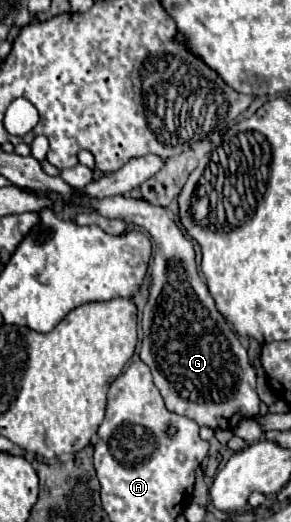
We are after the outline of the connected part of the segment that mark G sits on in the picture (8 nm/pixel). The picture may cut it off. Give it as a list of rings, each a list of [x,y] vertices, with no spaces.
[[[114,196],[114,198],[78,198],[80,208],[98,210],[106,218],[120,218],[128,224],[136,224],[150,232],[154,240],[154,264],[152,264],[152,284],[148,302],[144,306],[142,328],[144,340],[140,348],[140,358],[152,370],[156,388],[160,390],[164,404],[170,412],[192,418],[198,426],[208,426],[212,430],[226,428],[234,430],[242,420],[256,418],[260,414],[260,398],[256,394],[256,372],[248,360],[246,348],[240,344],[238,336],[232,334],[230,324],[216,310],[216,304],[196,270],[196,258],[190,238],[174,224],[162,206],[152,206],[144,200]]]

